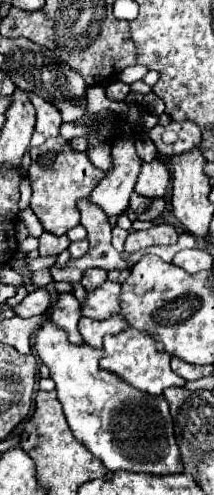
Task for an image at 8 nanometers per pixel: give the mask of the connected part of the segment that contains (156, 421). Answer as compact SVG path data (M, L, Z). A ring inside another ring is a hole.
M46 321L34 339L34 347L42 363L50 369L50 377L56 383L58 401L64 407L64 415L68 419L68 425L74 433L74 437L86 445L88 451L92 451L110 471L134 471L134 473L154 473L154 475L168 475L182 471L180 463L180 451L174 439L174 425L170 417L168 403L164 395L154 397L144 391L134 389L132 385L126 385L122 379L118 379L114 373L100 369L98 361L102 359L104 351L94 349L86 343L74 345L68 341L66 333L58 329L52 321Z

